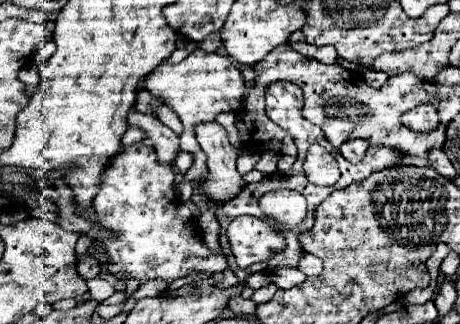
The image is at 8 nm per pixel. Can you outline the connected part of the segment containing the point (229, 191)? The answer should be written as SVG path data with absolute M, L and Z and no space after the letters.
M201 123L195 127L195 133L197 133L197 141L203 149L203 153L207 155L207 177L203 181L197 183L197 191L213 205L223 205L227 201L231 201L233 197L237 197L243 187L245 187L245 181L241 177L241 173L237 171L235 167L235 161L237 161L237 151L229 145L229 139L227 139L227 133L225 129L219 125L219 123Z

